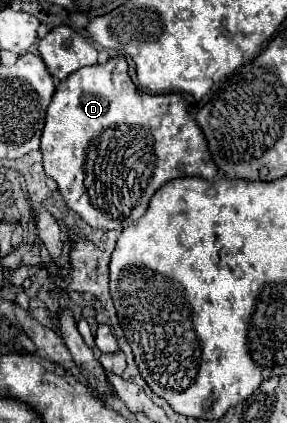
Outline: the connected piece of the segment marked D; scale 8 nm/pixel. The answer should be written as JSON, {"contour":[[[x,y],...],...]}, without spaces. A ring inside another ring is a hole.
{"contour":[[[121,53],[105,65],[83,67],[57,85],[47,107],[41,155],[45,173],[57,181],[67,207],[97,229],[121,229],[143,217],[153,193],[171,179],[191,175],[211,181],[217,175],[207,139],[189,115],[183,95],[151,95],[139,91],[129,77],[129,65]]]}

